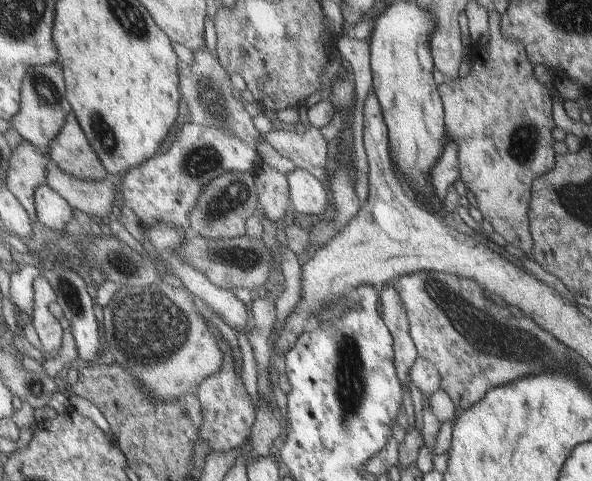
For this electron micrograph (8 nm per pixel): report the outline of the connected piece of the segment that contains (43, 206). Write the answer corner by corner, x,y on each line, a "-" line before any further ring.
42,184
35,193
35,204
39,221
48,227
54,227
64,235
63,230
70,229
72,221
71,204
50,186

